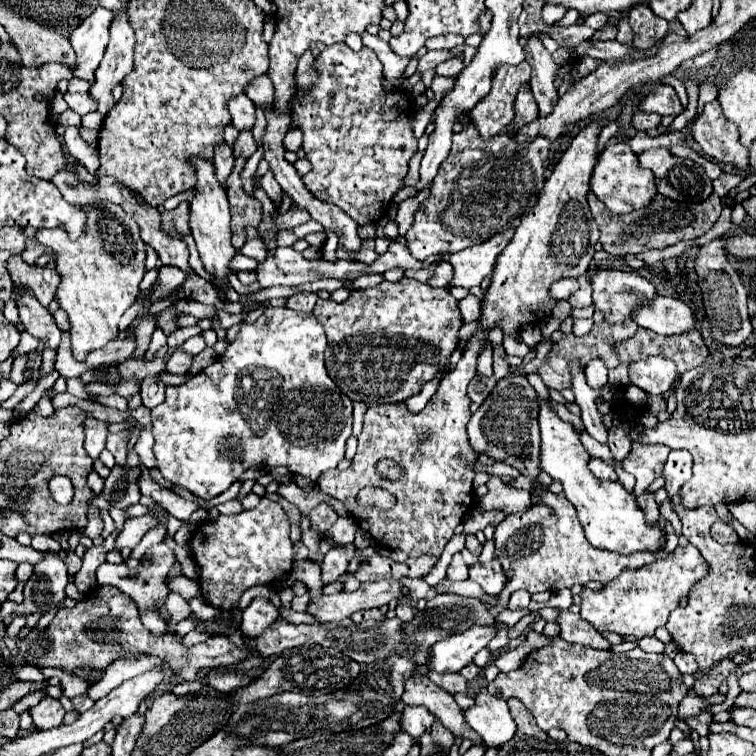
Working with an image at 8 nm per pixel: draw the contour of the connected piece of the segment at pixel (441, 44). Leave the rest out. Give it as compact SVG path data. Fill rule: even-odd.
M442 35L440 39L426 41L428 49L454 49L454 47L462 47L462 45L464 45L464 37L460 37L460 35Z

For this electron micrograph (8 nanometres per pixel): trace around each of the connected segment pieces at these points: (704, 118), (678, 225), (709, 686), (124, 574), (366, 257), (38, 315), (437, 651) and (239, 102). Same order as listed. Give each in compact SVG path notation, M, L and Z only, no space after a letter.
M718 99L704 105L704 113L692 125L692 139L700 145L704 157L732 165L736 171L750 169L748 149L740 143L738 127L724 117Z
M588 193L588 205L590 205L594 221L600 227L600 243L604 245L604 251L614 257L628 255L628 253L638 255L648 249L666 249L670 245L676 245L678 241L702 237L706 231L710 231L710 227L718 221L722 213L722 199L718 193L712 193L706 201L694 203L694 205L688 205L688 203L682 205L676 201L668 201L666 197L658 193L650 201L648 207L626 213L626 215L610 213L606 205L600 203L598 197L594 197L594 193Z
M724 659L724 661L720 661L720 665L712 667L708 673L702 673L696 679L696 683L694 683L694 693L700 695L700 697L710 697L712 693L716 693L718 687L720 687L720 683L728 677L728 673L730 673L732 667L736 671L740 671L740 667L732 663L732 659Z
M162 541L162 543L152 545L152 547L148 548L143 558L147 558L150 564L140 565L138 569L128 569L124 563L120 563L120 565L102 563L102 565L98 567L98 571L96 571L98 585L114 585L114 587L118 587L122 593L126 593L128 597L132 597L140 609L152 609L152 611L156 611L156 613L162 613L162 615L170 617L168 611L166 611L166 607L164 607L164 599L166 599L166 595L168 595L168 591L170 591L170 589L166 589L166 585L164 585L164 577L168 575L168 571L170 571L170 569L176 565L176 561L178 561L178 559L176 559L176 551L174 551L172 543Z
M364 241L364 245L360 247L358 253L350 253L350 259L360 261L360 263L372 263L376 257L378 255L374 251L374 243L370 243L370 241Z
M16 289L16 307L18 307L18 315L20 321L24 323L26 331L36 337L42 339L46 347L50 349L58 349L60 345L60 329L56 327L54 317L48 313L48 309L44 309L36 297L32 297L32 293L28 293L28 289Z
M472 625L468 631L452 635L444 641L432 645L432 661L428 663L430 671L460 671L468 663L472 663L474 655L488 645L488 641L496 635L496 625Z
M244 93L232 97L228 101L228 109L232 115L232 123L238 131L240 129L252 129L252 125L254 125L254 103Z

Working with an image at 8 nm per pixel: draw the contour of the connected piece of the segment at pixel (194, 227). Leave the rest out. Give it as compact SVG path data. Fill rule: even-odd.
M190 157L190 163L196 169L196 185L194 185L196 195L190 201L188 225L190 225L192 237L196 241L196 247L198 247L200 259L204 263L204 269L220 281L220 285L216 287L220 291L222 285L228 283L226 281L226 275L230 273L228 263L236 255L236 249L230 243L230 205L228 205L228 197L226 197L224 187L216 179L216 167L212 165L212 161L202 159L202 157Z

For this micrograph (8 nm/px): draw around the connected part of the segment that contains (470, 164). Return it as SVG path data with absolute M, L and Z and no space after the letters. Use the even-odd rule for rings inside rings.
M524 83L516 95L514 113L514 121L492 139L482 139L472 123L454 133L450 155L432 181L430 197L418 205L414 223L406 233L406 245L416 259L424 261L430 255L454 253L472 243L484 243L504 229L516 229L524 213L536 205L546 179L544 173L550 163L552 143L546 137L524 143L516 141L518 131L538 119L538 107L528 83ZM466 227L474 227L470 229L470 233L474 231L474 239L466 237Z

